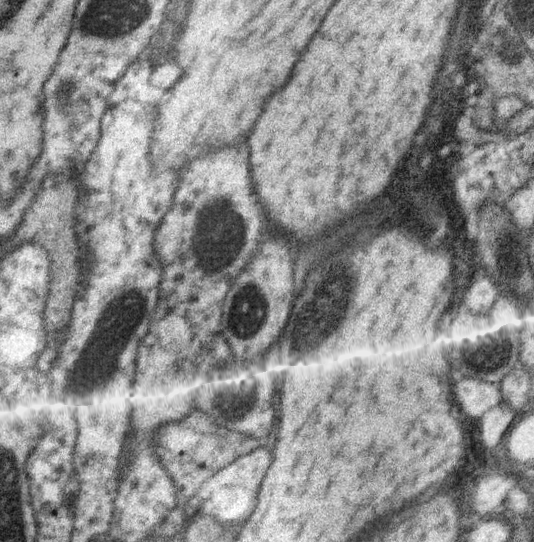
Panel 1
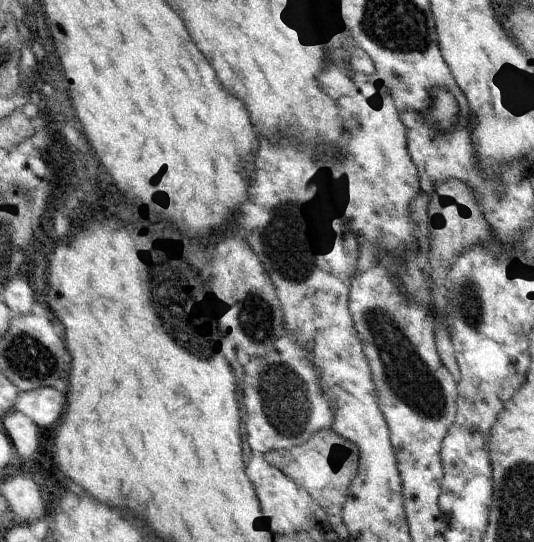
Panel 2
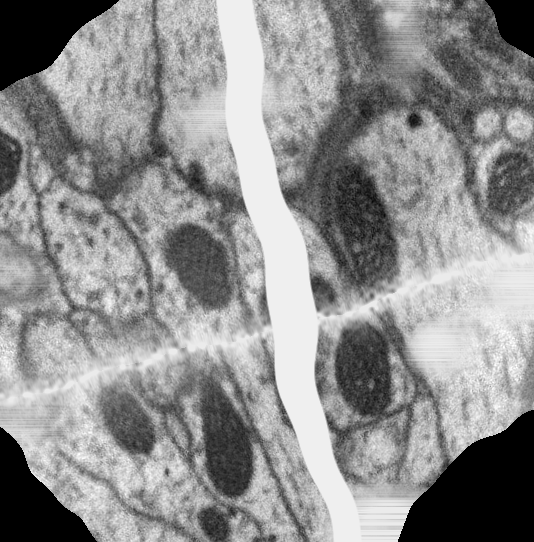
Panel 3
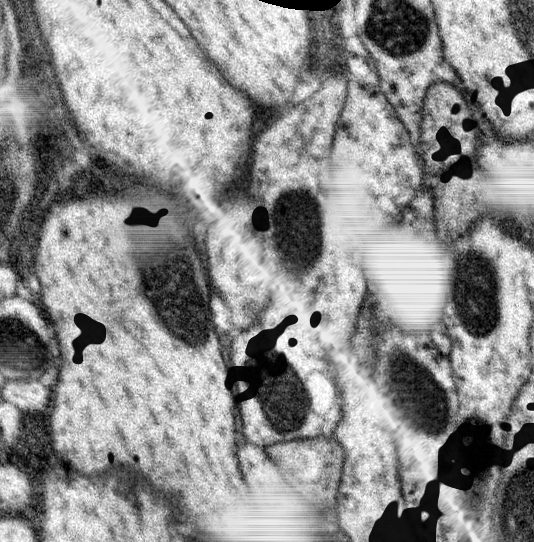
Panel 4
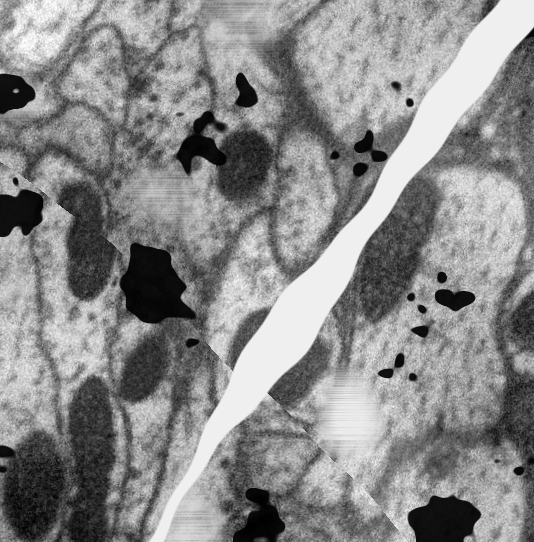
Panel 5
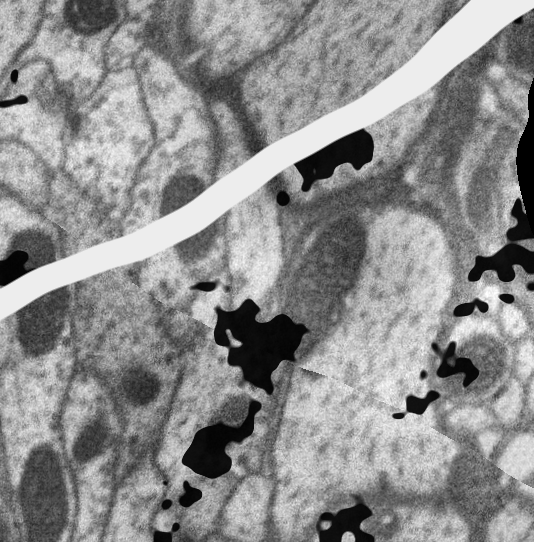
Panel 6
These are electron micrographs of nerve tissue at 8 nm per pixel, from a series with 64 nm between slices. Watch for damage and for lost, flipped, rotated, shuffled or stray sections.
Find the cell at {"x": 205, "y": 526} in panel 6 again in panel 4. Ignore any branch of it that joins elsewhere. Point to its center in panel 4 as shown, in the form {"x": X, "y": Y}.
{"x": 313, "y": 467}

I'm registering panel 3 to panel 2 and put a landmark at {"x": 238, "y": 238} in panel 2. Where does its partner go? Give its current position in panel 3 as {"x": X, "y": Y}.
{"x": 243, "y": 234}

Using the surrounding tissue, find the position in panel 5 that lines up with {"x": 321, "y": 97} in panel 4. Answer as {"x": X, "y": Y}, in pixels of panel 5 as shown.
{"x": 223, "y": 42}

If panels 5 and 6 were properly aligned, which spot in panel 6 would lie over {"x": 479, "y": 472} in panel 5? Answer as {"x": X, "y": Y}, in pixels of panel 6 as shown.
{"x": 422, "y": 541}

